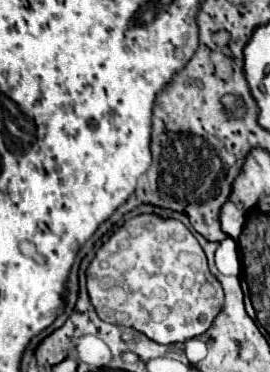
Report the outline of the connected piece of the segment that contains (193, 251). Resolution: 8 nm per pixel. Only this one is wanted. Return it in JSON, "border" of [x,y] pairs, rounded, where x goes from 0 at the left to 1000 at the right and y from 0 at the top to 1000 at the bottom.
{"border":[[[585,581],[481,586],[415,640],[356,677],[326,731],[326,790],[363,849],[407,871],[481,876],[541,898],[585,925],[652,925],[741,903],[778,882],[793,849],[822,828],[822,769],[763,710],[763,683],[711,624],[659,591],[600,591]]]}

